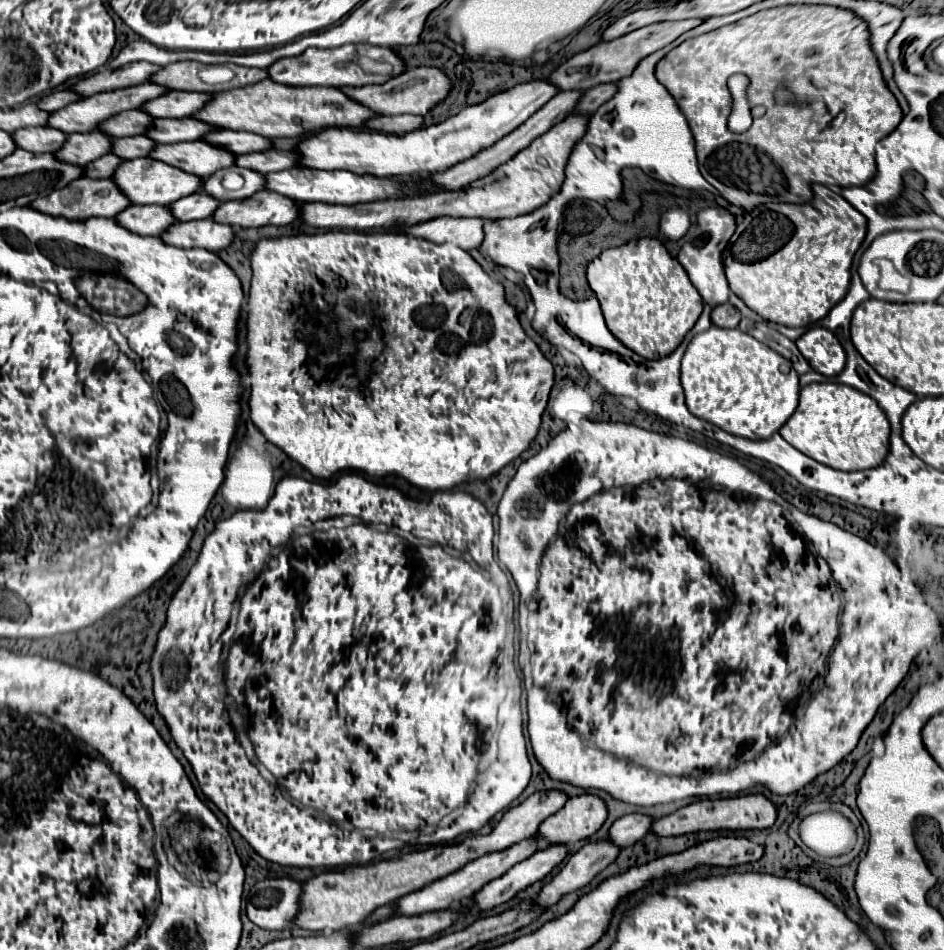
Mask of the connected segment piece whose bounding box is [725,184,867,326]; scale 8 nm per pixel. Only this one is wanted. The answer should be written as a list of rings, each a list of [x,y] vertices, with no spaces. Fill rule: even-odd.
[[[815,186],[815,196],[821,198],[821,202],[815,204],[781,204],[781,208],[775,208],[775,212],[785,214],[795,224],[793,238],[775,254],[769,258],[755,262],[755,264],[743,264],[743,262],[729,262],[725,266],[725,274],[729,280],[729,288],[735,296],[739,296],[753,312],[757,312],[761,318],[783,324],[783,326],[807,326],[827,316],[827,312],[843,300],[843,296],[849,290],[851,280],[851,264],[853,256],[859,250],[859,246],[865,240],[867,234],[867,218],[859,214],[847,200],[843,200],[837,192],[833,192],[827,186]]]

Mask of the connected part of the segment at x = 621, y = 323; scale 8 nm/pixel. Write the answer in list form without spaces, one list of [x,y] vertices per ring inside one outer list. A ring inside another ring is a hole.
[[[641,238],[641,240],[627,242],[619,248],[605,250],[589,264],[587,280],[601,304],[607,328],[627,348],[631,348],[633,352],[649,360],[659,360],[669,352],[673,352],[703,312],[703,298],[691,284],[685,268],[667,252],[663,242],[657,238]]]

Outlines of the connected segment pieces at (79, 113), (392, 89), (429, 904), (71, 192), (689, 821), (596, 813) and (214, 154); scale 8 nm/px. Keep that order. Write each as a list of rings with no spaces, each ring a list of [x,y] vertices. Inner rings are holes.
[[[155,82],[151,84],[137,84],[137,86],[129,86],[129,88],[121,88],[121,90],[111,90],[111,92],[99,92],[99,94],[93,94],[89,98],[83,98],[79,102],[73,102],[57,112],[53,112],[49,116],[49,126],[65,132],[65,134],[73,134],[73,132],[89,132],[93,128],[97,128],[101,122],[109,120],[111,116],[119,114],[119,112],[125,112],[125,110],[135,110],[135,108],[141,108],[145,102],[161,96],[161,94],[167,94],[169,90],[165,90],[165,86],[155,86]]]
[[[411,68],[407,72],[403,72],[397,78],[387,80],[381,86],[361,86],[361,88],[341,88],[349,98],[361,102],[363,106],[369,106],[371,110],[385,114],[385,116],[395,116],[395,114],[421,114],[425,116],[427,112],[431,112],[439,102],[443,102],[449,92],[453,88],[453,82],[449,80],[449,76],[439,70],[439,68]]]
[[[533,834],[531,838],[525,838],[525,842],[517,842],[517,844],[509,846],[509,848],[505,848],[505,850],[497,850],[493,854],[485,854],[485,856],[473,860],[473,862],[467,862],[465,868],[461,868],[461,870],[457,870],[457,872],[453,872],[453,874],[449,874],[445,878],[439,878],[433,884],[423,886],[417,892],[411,892],[411,894],[399,898],[397,912],[409,916],[409,914],[421,914],[421,912],[431,912],[431,910],[445,910],[449,906],[459,904],[461,900],[471,898],[485,884],[489,884],[491,880],[503,876],[511,866],[515,866],[515,864],[523,862],[525,858],[529,858],[537,850],[537,842],[533,842],[533,838],[537,838],[537,834]]]
[[[81,176],[75,182],[71,182],[69,186],[65,186],[63,190],[55,190],[53,194],[49,194],[45,198],[37,198],[31,206],[35,210],[45,212],[45,214],[63,216],[63,218],[69,218],[69,220],[85,220],[85,218],[91,218],[91,216],[115,218],[121,210],[125,210],[127,206],[131,206],[131,202],[117,188],[117,184],[113,182],[113,178],[109,178],[109,180],[93,180],[93,178]]]
[[[743,794],[735,798],[717,798],[717,800],[697,800],[679,808],[677,812],[663,816],[653,822],[651,830],[659,836],[679,836],[699,830],[763,830],[773,826],[777,820],[777,806],[763,794]]]
[[[579,794],[539,826],[545,844],[573,844],[595,834],[607,820],[607,804],[597,794]]]
[[[205,140],[195,142],[177,142],[177,144],[157,144],[151,152],[151,158],[167,162],[175,168],[181,168],[199,178],[209,178],[221,168],[231,168],[235,164],[235,154],[221,150]]]

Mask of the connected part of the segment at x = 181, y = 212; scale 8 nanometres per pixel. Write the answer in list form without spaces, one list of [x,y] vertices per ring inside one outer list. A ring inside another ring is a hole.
[[[205,192],[191,194],[187,198],[181,198],[171,204],[171,212],[177,220],[189,222],[189,220],[203,220],[203,218],[213,218],[213,210],[217,210],[221,202],[215,198],[209,198]]]

